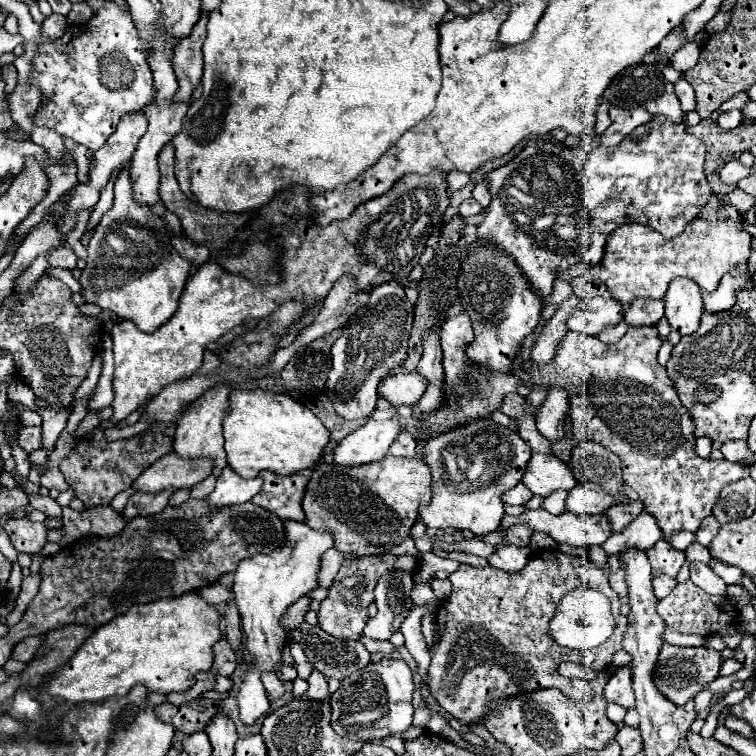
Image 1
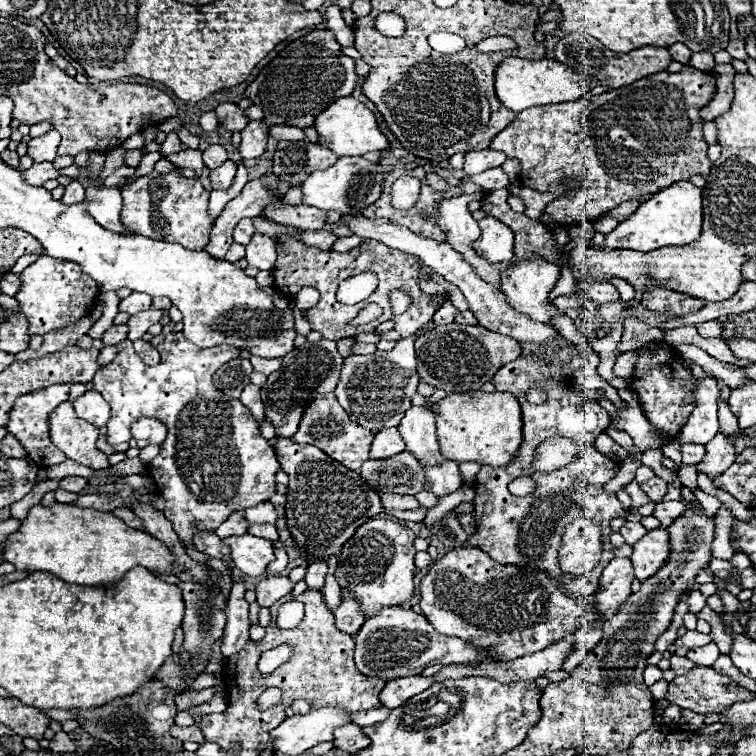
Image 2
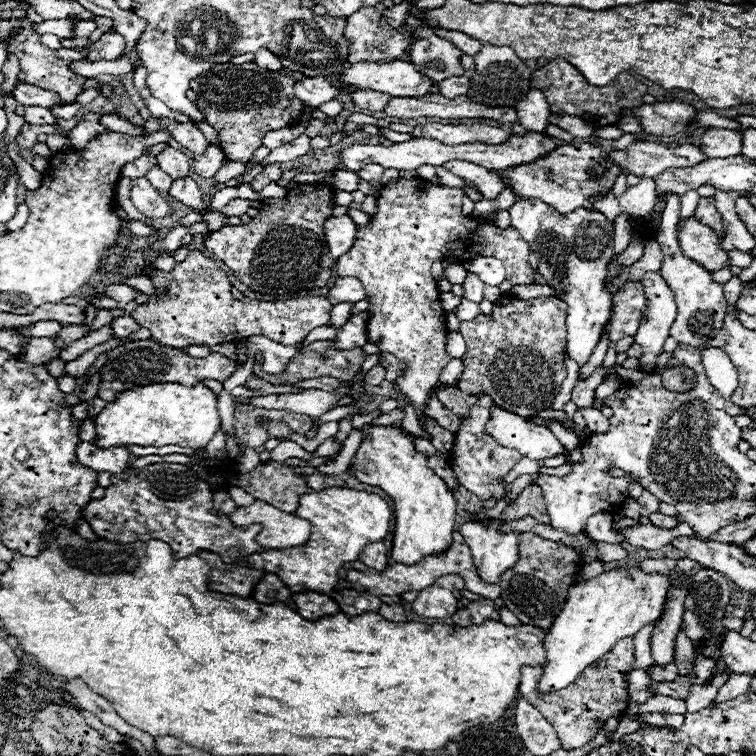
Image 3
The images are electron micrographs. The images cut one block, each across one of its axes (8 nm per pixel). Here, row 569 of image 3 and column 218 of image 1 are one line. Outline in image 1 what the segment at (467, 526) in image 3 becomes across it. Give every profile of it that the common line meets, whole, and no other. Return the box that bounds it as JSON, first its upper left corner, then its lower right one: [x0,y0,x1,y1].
[204,466,262,508]

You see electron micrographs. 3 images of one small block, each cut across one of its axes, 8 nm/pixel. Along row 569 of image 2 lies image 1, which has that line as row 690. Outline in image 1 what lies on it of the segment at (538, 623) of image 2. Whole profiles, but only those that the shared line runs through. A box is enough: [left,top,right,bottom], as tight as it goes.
[428,550,626,724]

